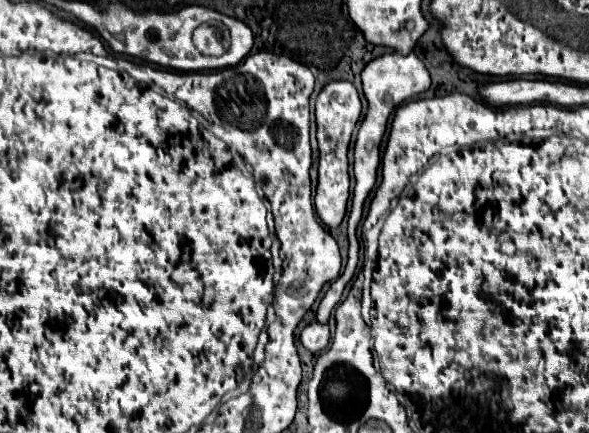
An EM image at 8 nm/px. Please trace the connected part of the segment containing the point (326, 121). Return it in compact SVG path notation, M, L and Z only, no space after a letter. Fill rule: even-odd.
M330 82L322 88L322 92L316 98L316 124L318 124L318 148L320 148L320 166L318 166L318 188L314 206L320 216L320 220L336 228L340 226L344 214L346 214L346 202L348 202L348 144L354 132L354 126L362 114L362 102L358 96L358 90L352 82Z

